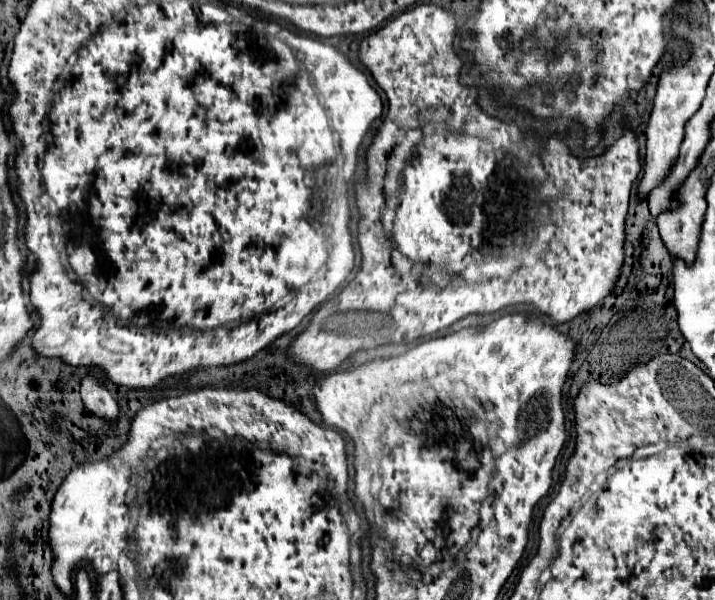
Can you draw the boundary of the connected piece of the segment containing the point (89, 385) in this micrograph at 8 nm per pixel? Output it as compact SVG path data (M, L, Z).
M87 375L87 377L83 379L83 383L81 383L81 397L83 397L85 407L87 407L93 415L109 417L109 419L115 419L115 417L117 417L119 405L117 405L115 393L109 391L109 389L105 387L105 383L99 381L97 375Z

